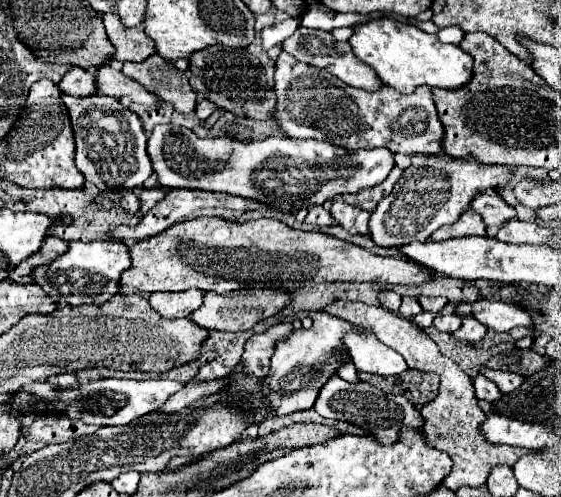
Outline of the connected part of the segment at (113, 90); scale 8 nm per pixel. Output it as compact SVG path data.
M101 66L97 72L97 90L99 94L105 96L113 96L117 100L121 100L123 96L131 98L137 104L145 104L145 106L161 106L161 100L151 94L147 88L143 88L139 82L123 76L119 70L107 66Z

